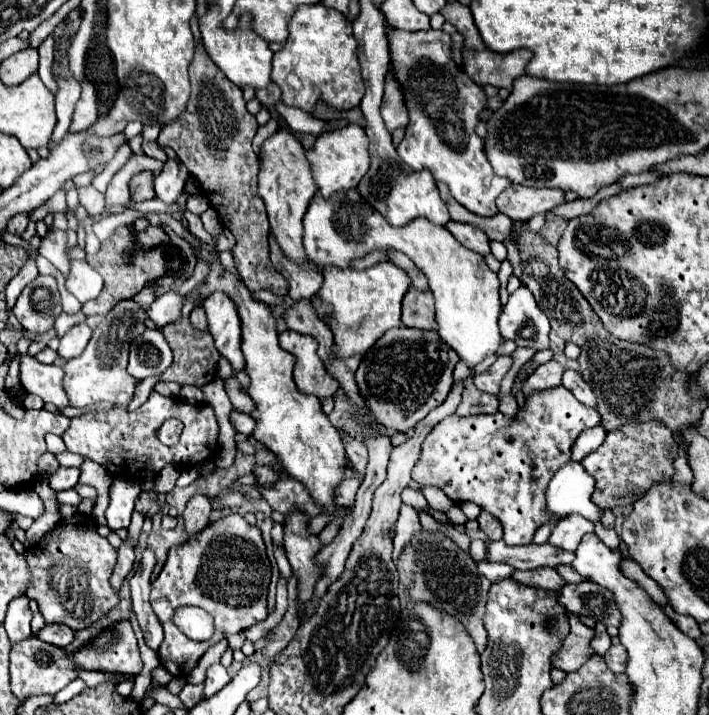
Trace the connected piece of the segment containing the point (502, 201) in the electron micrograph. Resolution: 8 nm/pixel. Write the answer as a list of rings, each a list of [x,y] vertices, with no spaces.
[[[509,185],[497,197],[497,209],[513,221],[529,221],[537,213],[547,213],[565,201],[561,189],[535,189],[523,185]]]

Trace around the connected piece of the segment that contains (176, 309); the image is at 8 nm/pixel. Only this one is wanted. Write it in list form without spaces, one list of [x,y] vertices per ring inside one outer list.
[[[169,291],[169,293],[159,295],[159,297],[151,303],[151,307],[147,309],[147,315],[149,315],[149,319],[151,319],[159,329],[163,329],[165,325],[169,325],[169,323],[181,319],[181,307],[183,307],[183,299],[181,299],[175,291]]]

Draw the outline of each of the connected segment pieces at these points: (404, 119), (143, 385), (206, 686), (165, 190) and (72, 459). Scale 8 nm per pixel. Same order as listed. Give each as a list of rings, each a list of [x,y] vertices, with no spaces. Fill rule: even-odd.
[[[387,73],[387,77],[385,77],[385,95],[383,95],[383,103],[381,103],[381,117],[389,131],[393,131],[397,127],[407,127],[407,123],[409,123],[403,93],[401,93],[401,87],[393,73]]]
[[[149,377],[149,379],[139,381],[139,383],[137,383],[137,387],[135,387],[133,401],[129,403],[129,409],[137,409],[141,403],[145,403],[145,401],[147,401],[147,397],[149,397],[149,393],[153,391],[153,387],[155,387],[159,381],[161,381],[161,377]]]
[[[217,663],[217,665],[211,665],[207,669],[207,677],[205,677],[205,683],[203,683],[203,697],[201,699],[209,699],[213,697],[219,689],[223,689],[225,685],[229,683],[229,675],[227,675],[227,669]]]
[[[167,159],[161,173],[155,175],[155,193],[165,203],[175,203],[177,197],[183,191],[185,181],[189,179],[189,173],[185,165],[177,159]]]
[[[71,451],[57,453],[55,457],[57,457],[57,461],[59,461],[63,467],[79,467],[79,465],[85,461],[85,457],[79,457],[79,455],[71,453]]]

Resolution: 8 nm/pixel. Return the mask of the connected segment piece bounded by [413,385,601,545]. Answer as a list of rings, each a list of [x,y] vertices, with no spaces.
[[[563,385],[541,389],[525,397],[525,405],[519,407],[513,419],[505,417],[503,413],[493,415],[469,415],[459,417],[451,415],[445,417],[425,439],[421,457],[413,469],[413,481],[419,485],[435,485],[445,491],[455,503],[473,501],[483,511],[495,515],[503,525],[503,541],[521,545],[531,543],[535,531],[553,519],[551,511],[547,509],[545,491],[551,477],[571,459],[571,445],[579,437],[583,429],[591,429],[601,423],[601,417],[595,409],[581,405],[569,389]]]

